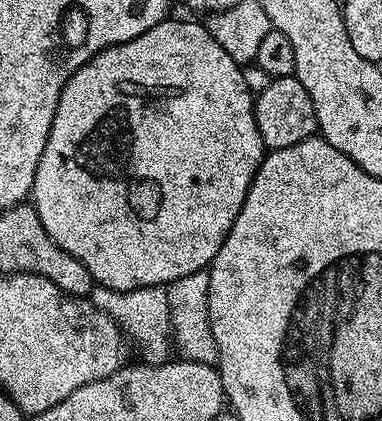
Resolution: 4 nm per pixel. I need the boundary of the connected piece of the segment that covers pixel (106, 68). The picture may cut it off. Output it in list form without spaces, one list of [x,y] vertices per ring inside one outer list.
[[[170,16],[164,22],[155,24],[155,28],[143,32],[143,36],[135,36],[135,40],[127,40],[99,52],[69,77],[55,108],[55,120],[51,120],[47,148],[43,148],[43,156],[39,156],[39,168],[35,172],[31,205],[36,208],[47,236],[51,236],[59,248],[71,252],[71,256],[75,256],[75,260],[79,260],[87,272],[91,272],[96,285],[112,290],[134,290],[144,286],[168,287],[169,283],[183,276],[191,276],[191,272],[206,269],[219,252],[227,232],[231,232],[231,224],[235,224],[235,216],[239,216],[239,208],[243,208],[243,200],[251,188],[253,177],[267,153],[253,111],[255,96],[243,80],[242,67],[231,60],[223,48],[219,48],[208,25],[176,22],[175,18]]]

